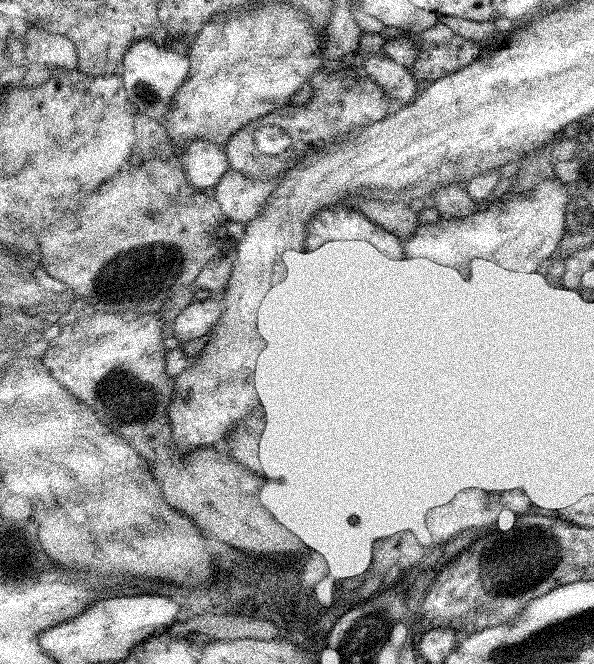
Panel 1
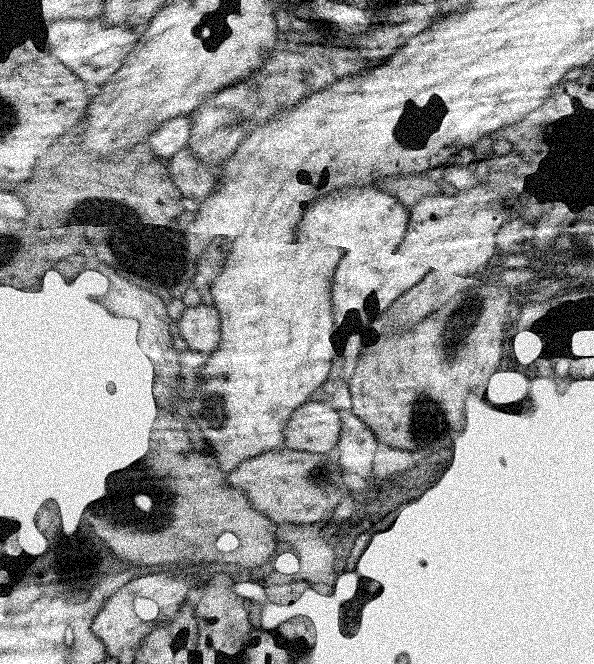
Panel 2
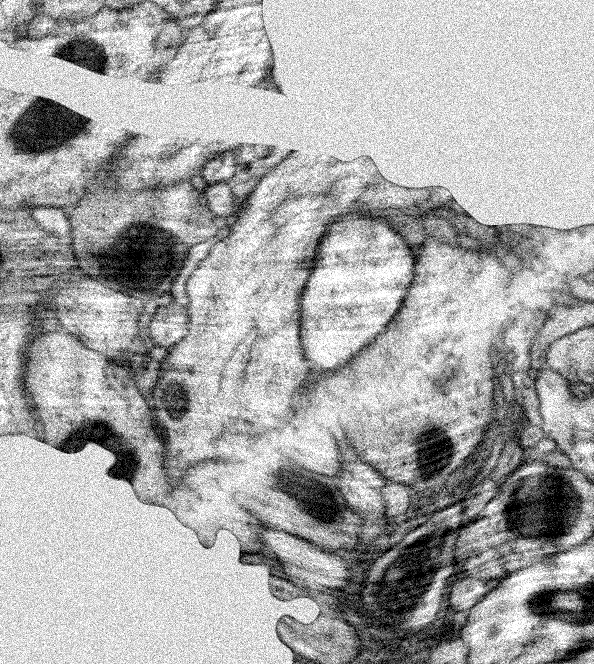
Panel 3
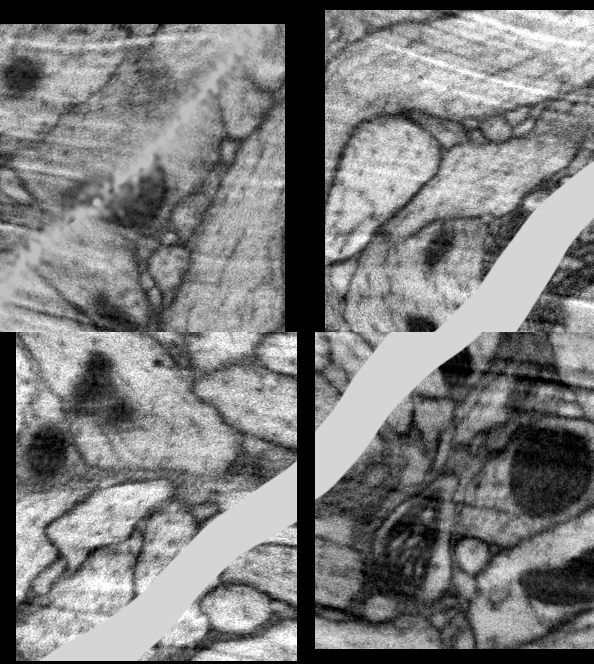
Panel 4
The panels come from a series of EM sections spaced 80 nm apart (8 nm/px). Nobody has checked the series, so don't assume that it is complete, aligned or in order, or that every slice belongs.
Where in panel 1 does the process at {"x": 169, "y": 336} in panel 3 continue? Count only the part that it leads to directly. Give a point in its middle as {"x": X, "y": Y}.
{"x": 196, "y": 321}

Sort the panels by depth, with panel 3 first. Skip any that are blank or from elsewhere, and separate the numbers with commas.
3, 2, 4, 1

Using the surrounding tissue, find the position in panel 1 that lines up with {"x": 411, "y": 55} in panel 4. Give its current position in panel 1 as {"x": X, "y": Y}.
{"x": 361, "y": 150}

